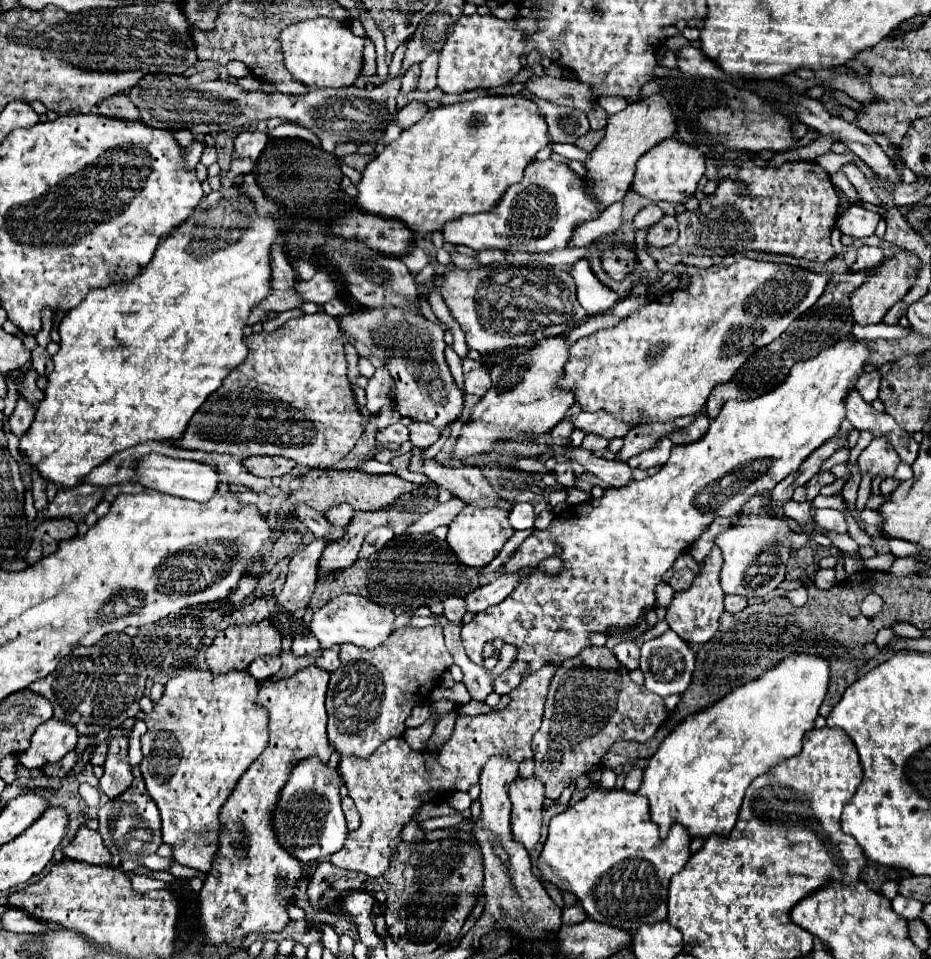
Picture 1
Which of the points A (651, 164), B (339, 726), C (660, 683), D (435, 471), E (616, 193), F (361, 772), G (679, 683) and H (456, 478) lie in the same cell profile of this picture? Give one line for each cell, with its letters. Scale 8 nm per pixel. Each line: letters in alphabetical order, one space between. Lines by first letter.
A
B
C G
D H
E
F

